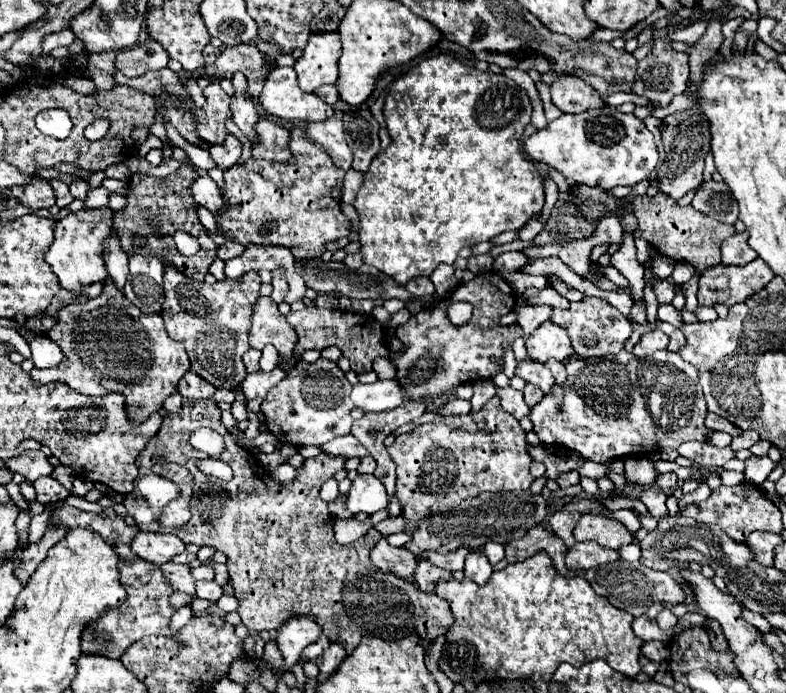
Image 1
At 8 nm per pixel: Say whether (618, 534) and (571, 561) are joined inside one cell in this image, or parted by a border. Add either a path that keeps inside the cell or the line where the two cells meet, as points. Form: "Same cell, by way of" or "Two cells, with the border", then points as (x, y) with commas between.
Two cells, with the border (577, 542), (596, 542), (598, 545), (602, 545), (602, 547), (617, 550)

